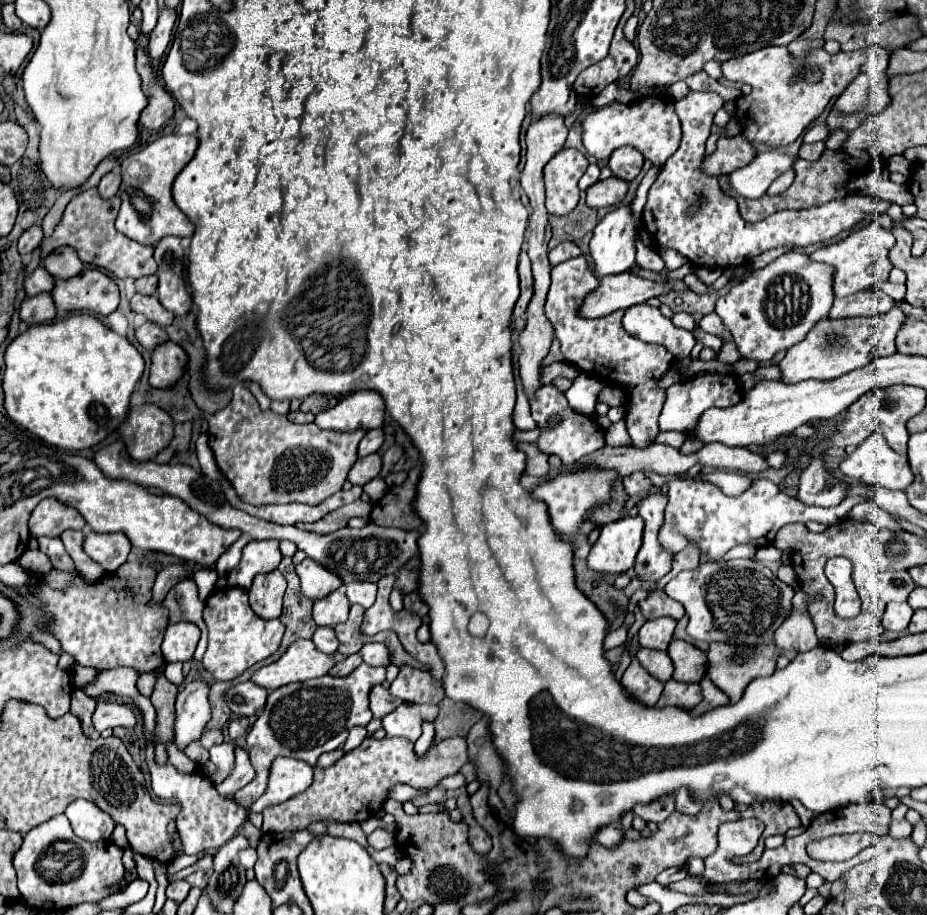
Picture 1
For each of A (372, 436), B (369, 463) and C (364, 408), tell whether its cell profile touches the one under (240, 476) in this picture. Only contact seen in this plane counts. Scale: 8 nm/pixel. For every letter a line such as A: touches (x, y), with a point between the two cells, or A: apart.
A: touches (358, 443)
B: touches (351, 467)
C: touches (338, 430)

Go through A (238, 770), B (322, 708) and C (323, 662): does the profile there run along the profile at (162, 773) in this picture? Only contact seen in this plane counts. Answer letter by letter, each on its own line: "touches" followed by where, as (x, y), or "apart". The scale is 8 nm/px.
A: touches (219, 794)
B: touches (238, 804)
C: apart

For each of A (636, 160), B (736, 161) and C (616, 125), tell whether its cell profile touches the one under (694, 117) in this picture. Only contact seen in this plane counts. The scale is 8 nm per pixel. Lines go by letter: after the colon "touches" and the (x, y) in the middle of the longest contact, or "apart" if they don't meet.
A: apart
B: touches (707, 171)
C: touches (681, 133)

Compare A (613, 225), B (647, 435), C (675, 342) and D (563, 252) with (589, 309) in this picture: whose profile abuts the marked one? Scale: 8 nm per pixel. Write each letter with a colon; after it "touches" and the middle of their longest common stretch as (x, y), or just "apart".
A: touches (614, 273)
B: touches (597, 317)
C: touches (636, 304)
D: apart

